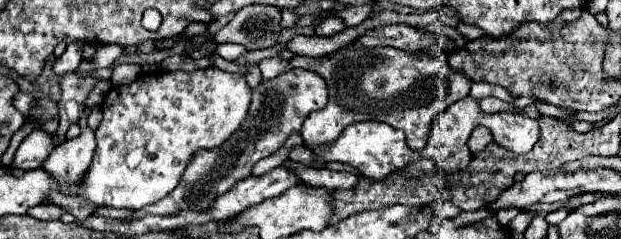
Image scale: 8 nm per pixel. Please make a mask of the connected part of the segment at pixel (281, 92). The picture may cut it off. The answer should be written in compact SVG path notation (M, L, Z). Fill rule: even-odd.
M291 69L277 75L275 79L261 79L259 87L253 89L251 107L245 121L241 123L241 129L233 133L233 137L229 137L229 141L225 141L217 149L197 151L193 155L193 161L189 161L181 177L181 183L177 185L177 189L173 189L173 193L169 193L169 197L163 197L161 201L135 211L127 219L129 221L143 219L145 215L177 215L183 209L193 209L193 211L211 209L211 203L219 195L227 193L235 183L251 175L253 165L257 161L281 149L293 133L301 133L301 125L305 117L313 111L323 109L327 101L329 97L327 97L325 79L313 71Z

